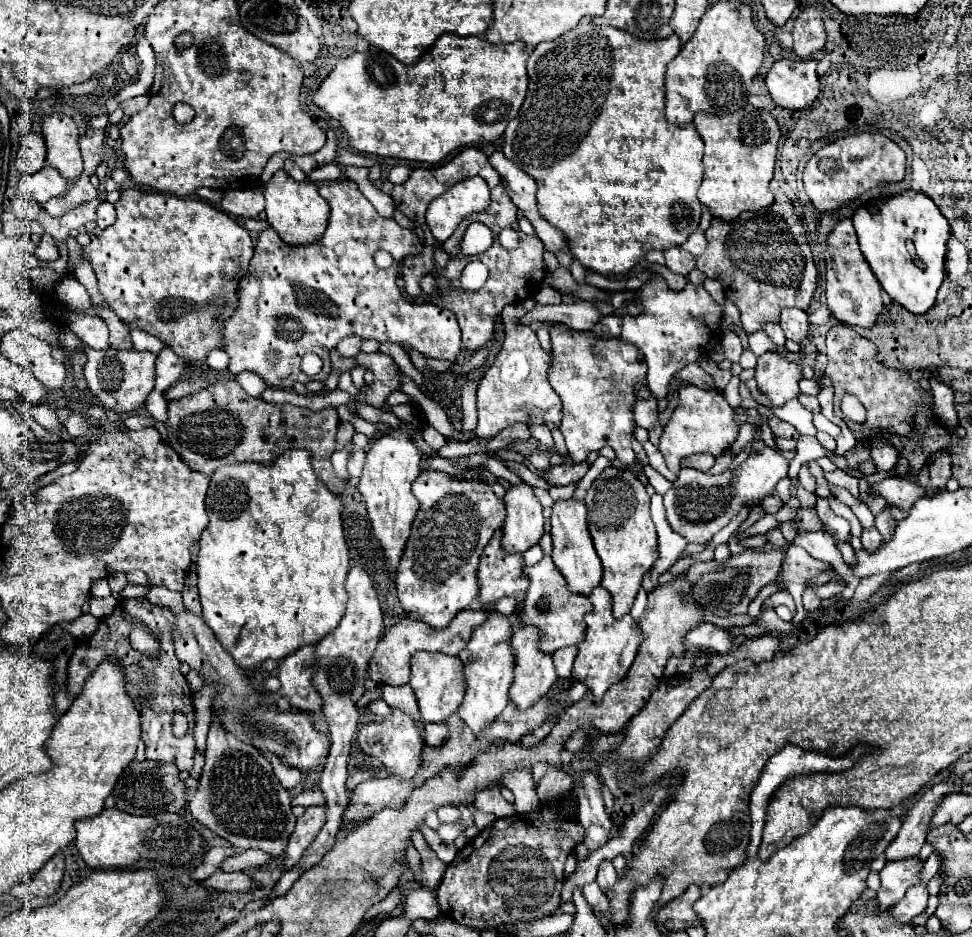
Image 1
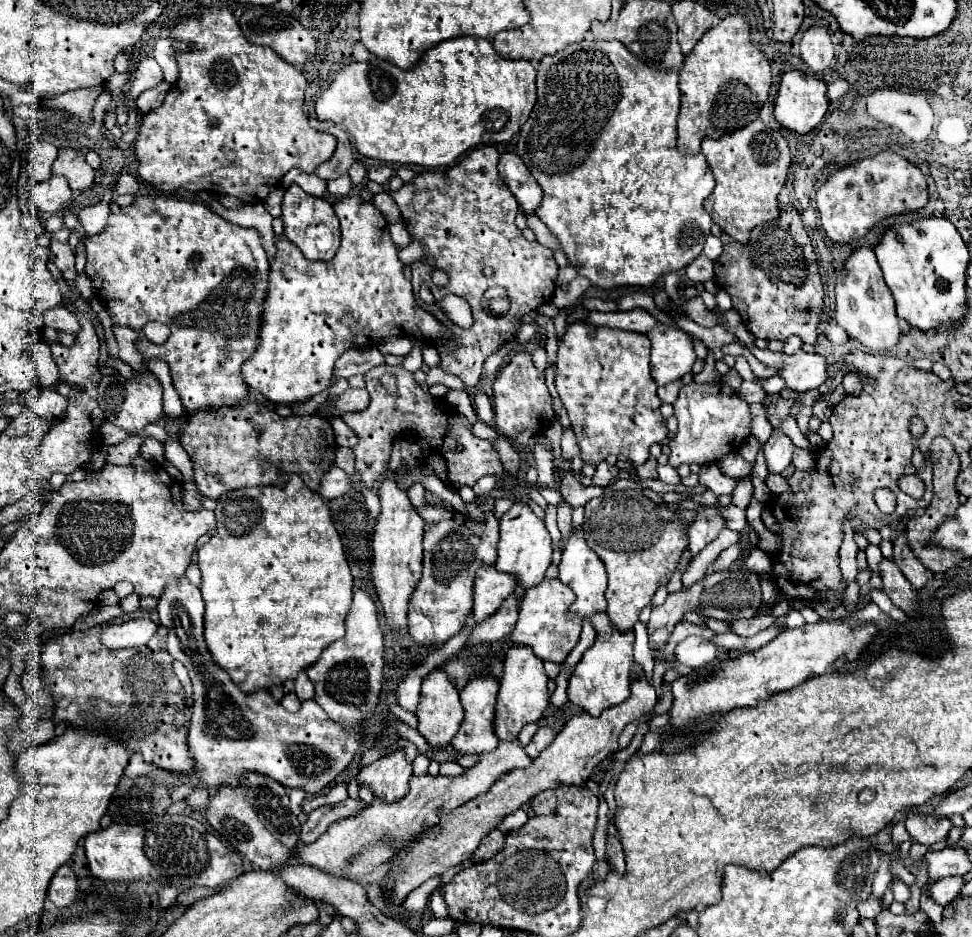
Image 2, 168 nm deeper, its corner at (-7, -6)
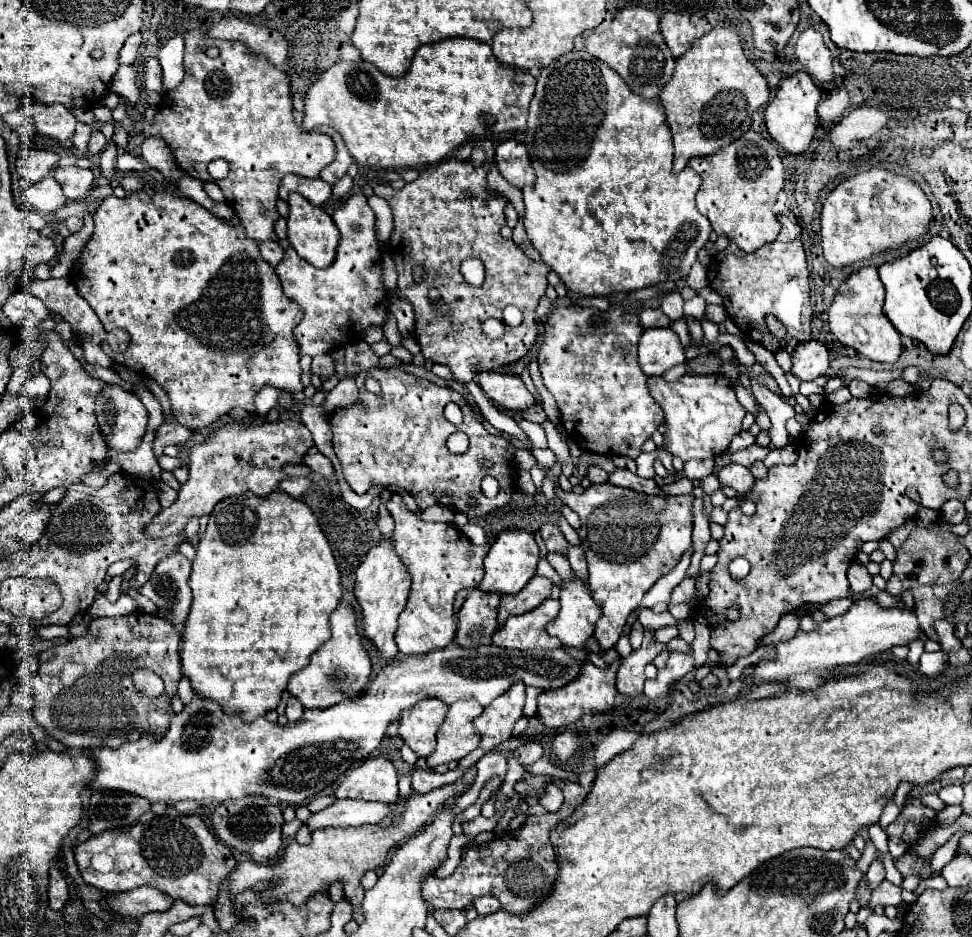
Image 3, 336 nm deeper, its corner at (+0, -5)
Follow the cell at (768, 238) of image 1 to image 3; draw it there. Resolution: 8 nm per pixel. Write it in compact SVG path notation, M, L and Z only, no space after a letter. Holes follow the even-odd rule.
M784 223L784 229L776 241L766 243L754 253L744 253L730 243L722 253L712 257L708 265L708 283L718 295L722 295L730 319L738 325L746 339L752 339L770 351L778 349L780 341L776 341L768 331L764 319L768 313L772 313L784 325L786 339L810 341L810 281L798 223Z

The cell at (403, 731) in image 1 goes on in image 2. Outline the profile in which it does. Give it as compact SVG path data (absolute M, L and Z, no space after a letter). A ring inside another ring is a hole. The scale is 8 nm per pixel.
M393 752L377 762L363 766L357 774L359 786L367 786L375 798L383 802L397 802L409 790L413 766L405 760L403 752Z

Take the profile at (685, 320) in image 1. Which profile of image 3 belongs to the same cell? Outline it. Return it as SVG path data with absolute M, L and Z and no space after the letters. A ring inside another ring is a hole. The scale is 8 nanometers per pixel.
M646 329L638 343L638 355L648 377L658 377L686 361L680 339L672 329Z

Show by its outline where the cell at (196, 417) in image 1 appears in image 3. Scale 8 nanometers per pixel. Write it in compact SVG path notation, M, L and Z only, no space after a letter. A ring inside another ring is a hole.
M254 415L250 423L238 423L234 419L228 419L228 423L220 423L220 427L212 429L202 443L190 447L188 481L180 487L174 505L162 509L148 525L148 535L166 537L172 533L180 533L190 515L202 517L204 513L210 513L220 499L230 495L242 495L246 491L252 491L260 497L270 495L278 489L282 481L288 479L284 465L302 463L310 447L314 447L314 441L302 421L270 423Z

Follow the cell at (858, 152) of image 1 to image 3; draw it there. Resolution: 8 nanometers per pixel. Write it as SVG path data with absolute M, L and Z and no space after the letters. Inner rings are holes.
M872 167L838 183L822 203L824 257L832 267L852 265L878 251L900 247L906 239L924 235L930 219L932 207L918 183L884 167Z

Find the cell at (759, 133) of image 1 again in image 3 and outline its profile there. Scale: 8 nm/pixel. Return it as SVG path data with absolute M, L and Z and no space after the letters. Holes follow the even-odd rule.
M746 131L738 141L710 157L692 157L688 163L702 175L702 187L696 195L698 211L708 217L718 235L734 241L742 251L750 253L780 233L780 223L772 213L772 205L784 185L784 165L778 147L756 131Z

